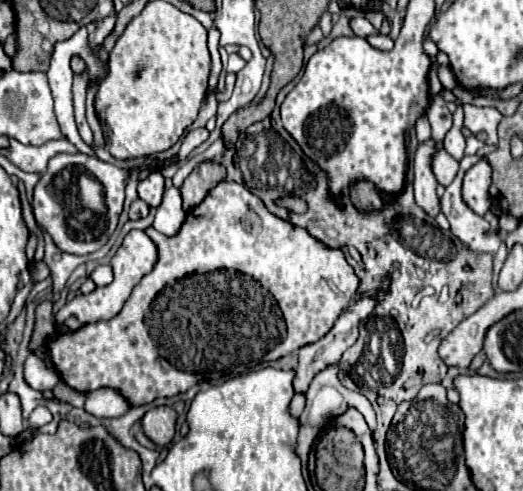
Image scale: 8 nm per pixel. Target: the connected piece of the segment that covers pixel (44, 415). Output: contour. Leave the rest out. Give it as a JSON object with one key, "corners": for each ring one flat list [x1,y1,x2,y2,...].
{"corners":[[36,409,36,411,30,415,28,425,30,425,32,429,38,429,40,425,46,425,48,421,52,421,52,413,50,413,48,409]]}

